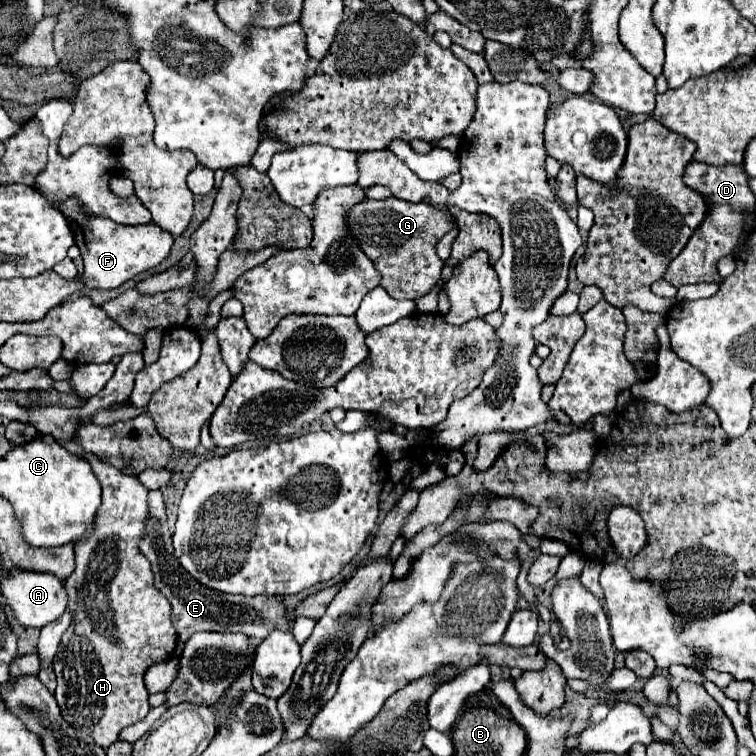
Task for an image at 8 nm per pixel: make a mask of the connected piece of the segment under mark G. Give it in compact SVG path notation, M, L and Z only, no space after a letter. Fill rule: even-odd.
M398 197L374 201L364 199L348 213L348 227L362 251L374 261L382 275L380 285L394 299L420 299L440 281L444 261L436 253L438 241L452 229L450 213L426 203L410 203Z

